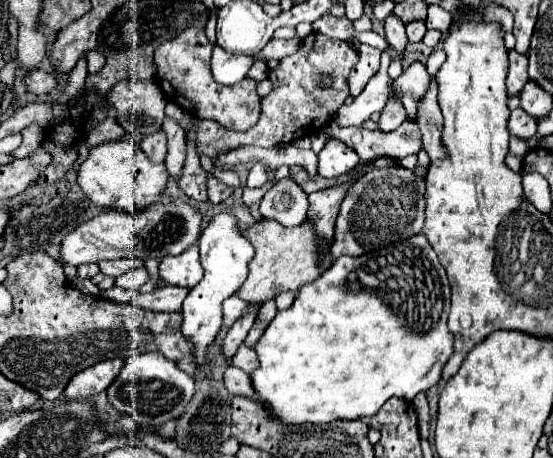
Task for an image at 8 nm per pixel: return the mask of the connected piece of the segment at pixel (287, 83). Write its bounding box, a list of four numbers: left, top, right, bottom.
[165,32,359,162]

